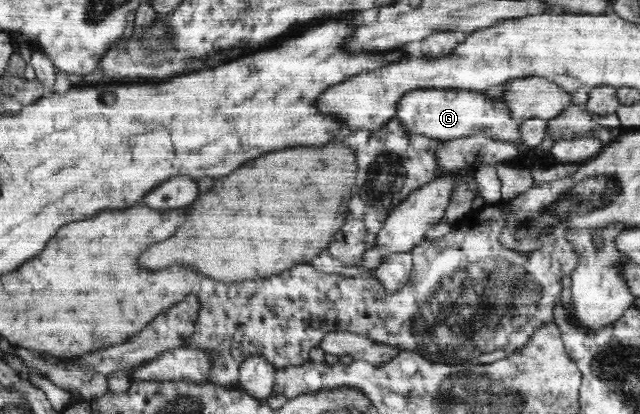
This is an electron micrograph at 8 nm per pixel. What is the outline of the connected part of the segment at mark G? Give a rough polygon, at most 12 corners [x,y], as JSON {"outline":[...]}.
{"outline":[[415,89],[399,99],[410,133],[479,134],[528,147],[521,120],[480,91]]}

